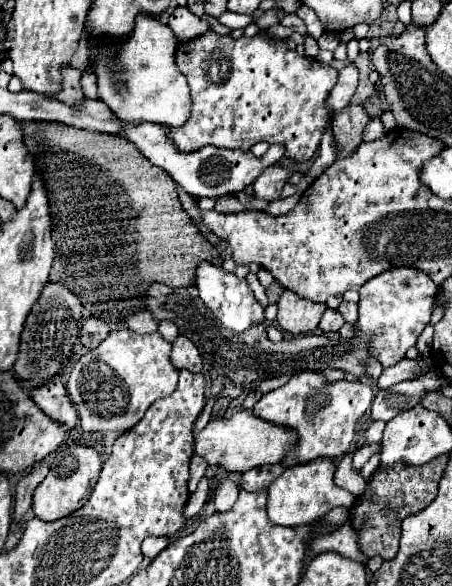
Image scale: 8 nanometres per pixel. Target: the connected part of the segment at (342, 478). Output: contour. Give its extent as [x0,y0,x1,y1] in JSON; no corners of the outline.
[334,449,367,497]

